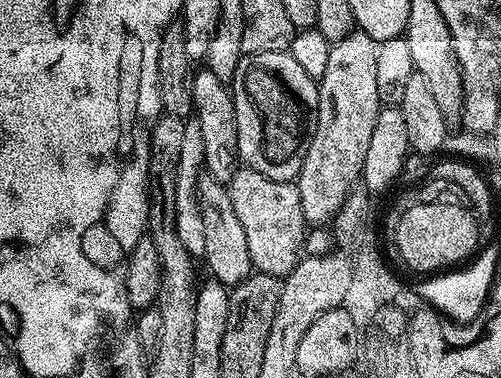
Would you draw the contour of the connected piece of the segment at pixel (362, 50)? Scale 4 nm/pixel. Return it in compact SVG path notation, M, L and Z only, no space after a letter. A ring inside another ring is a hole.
M356 29L342 41L333 43L330 49L330 62L326 65L326 73L318 81L320 96L318 97L316 132L310 141L310 149L302 161L302 169L298 176L305 224L331 224L340 214L341 205L361 182L366 149L370 146L370 136L374 134L374 121L378 121L378 113L382 106L378 97L375 75L376 44L368 34Z

